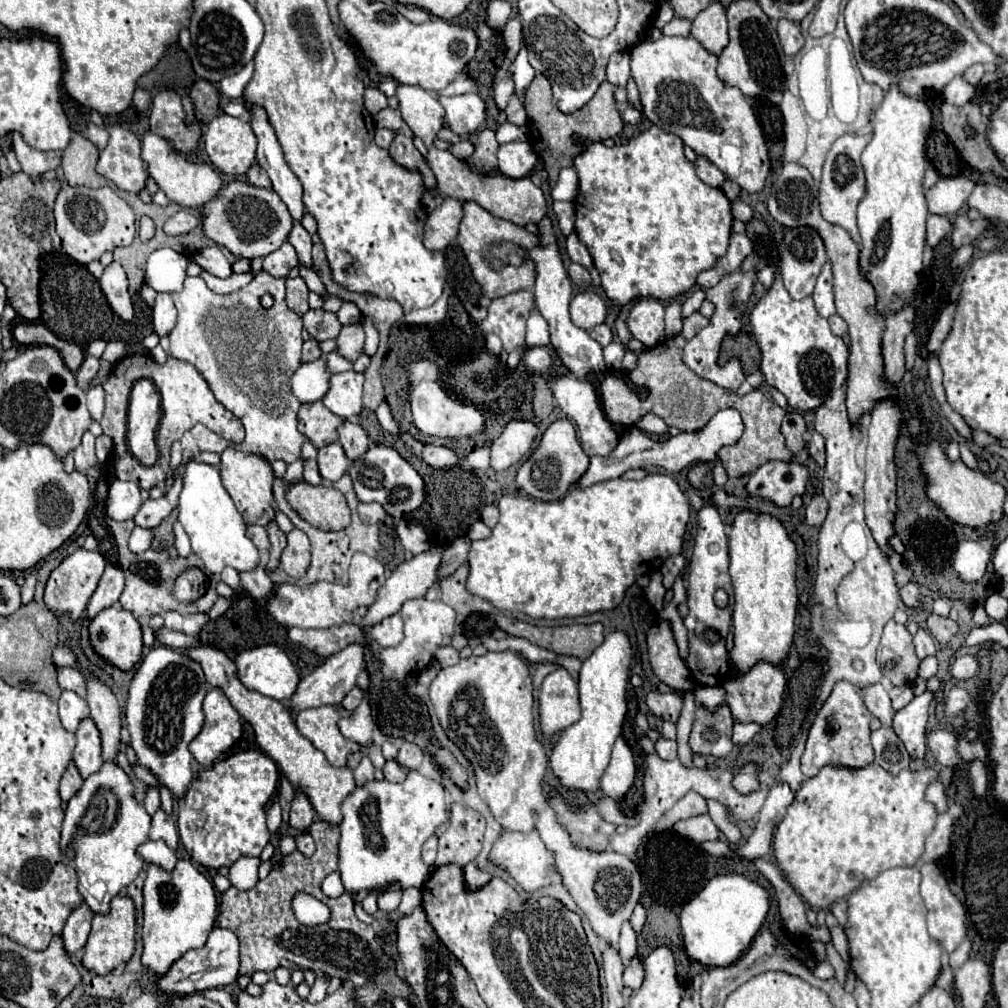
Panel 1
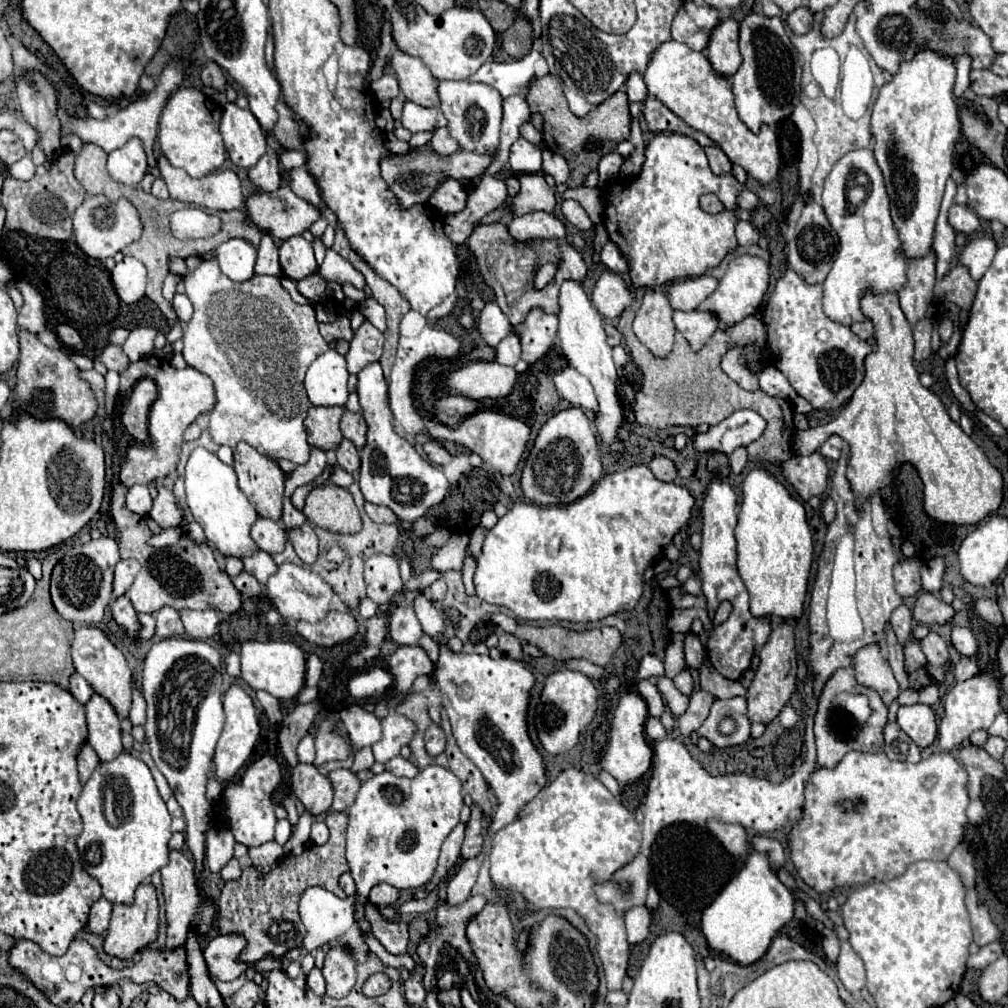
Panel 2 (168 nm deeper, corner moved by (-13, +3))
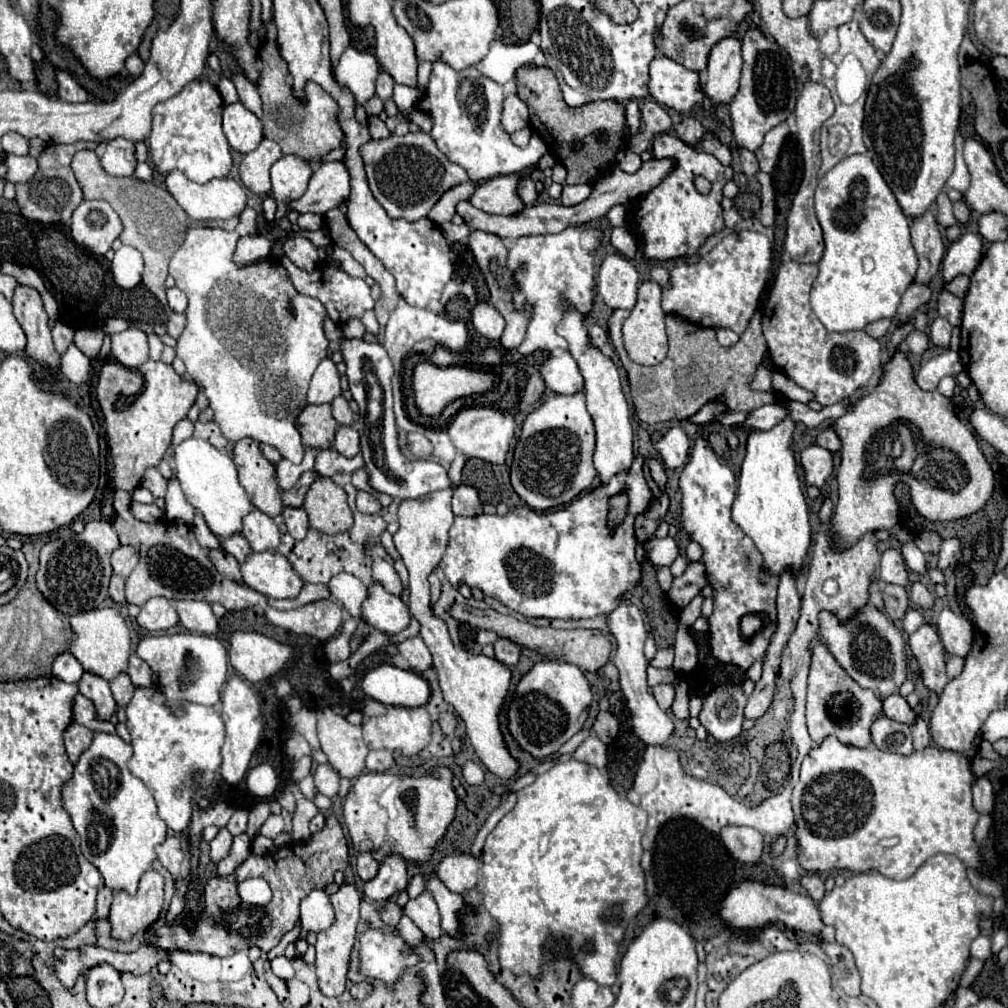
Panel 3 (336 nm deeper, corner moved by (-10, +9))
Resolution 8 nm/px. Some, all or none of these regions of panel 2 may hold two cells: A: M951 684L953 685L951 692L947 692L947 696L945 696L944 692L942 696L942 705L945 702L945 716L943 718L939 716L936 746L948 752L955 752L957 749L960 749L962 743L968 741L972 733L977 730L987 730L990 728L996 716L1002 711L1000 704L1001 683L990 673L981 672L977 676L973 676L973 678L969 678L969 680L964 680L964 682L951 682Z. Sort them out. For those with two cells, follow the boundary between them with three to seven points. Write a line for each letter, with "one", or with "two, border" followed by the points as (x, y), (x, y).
A: one

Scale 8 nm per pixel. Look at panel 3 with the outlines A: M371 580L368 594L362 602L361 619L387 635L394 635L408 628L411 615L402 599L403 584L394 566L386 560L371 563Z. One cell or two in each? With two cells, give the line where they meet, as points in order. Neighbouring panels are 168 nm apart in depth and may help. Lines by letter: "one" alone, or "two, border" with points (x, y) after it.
A: two, border (373, 581), (377, 581), (386, 590), (399, 596)

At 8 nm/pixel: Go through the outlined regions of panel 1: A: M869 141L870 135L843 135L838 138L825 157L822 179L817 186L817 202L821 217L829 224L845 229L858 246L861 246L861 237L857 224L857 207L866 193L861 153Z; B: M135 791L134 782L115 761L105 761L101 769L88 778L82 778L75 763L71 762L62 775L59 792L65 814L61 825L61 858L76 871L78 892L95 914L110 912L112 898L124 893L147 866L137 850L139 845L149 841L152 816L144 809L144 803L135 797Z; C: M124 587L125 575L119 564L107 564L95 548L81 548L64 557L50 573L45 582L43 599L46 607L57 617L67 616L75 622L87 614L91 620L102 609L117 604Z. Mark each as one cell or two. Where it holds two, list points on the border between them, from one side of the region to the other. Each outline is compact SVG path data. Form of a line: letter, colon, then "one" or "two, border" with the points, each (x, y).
A: one
B: two, border (84, 778), (76, 792), (64, 804)
C: two, border (107, 564), (89, 598), (85, 613)

